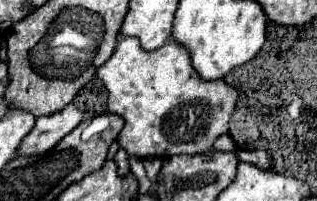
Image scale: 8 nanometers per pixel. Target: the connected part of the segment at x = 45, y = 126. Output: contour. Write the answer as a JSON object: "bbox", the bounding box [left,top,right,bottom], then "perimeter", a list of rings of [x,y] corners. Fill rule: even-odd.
{"bbox":[17,103,85,155],"perimeter":[[[73,103],[67,105],[63,111],[39,117],[35,127],[25,135],[17,153],[19,155],[45,155],[51,151],[67,133],[71,133],[81,121],[85,113],[81,113]]]}

